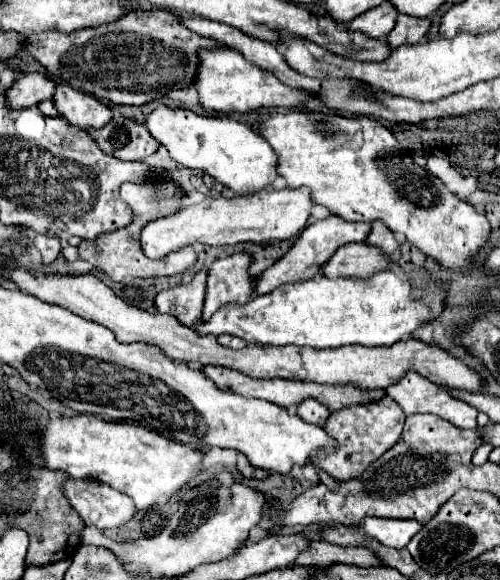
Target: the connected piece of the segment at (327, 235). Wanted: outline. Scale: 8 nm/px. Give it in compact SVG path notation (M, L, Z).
M328 216L324 220L318 220L318 222L310 224L300 234L300 238L296 240L296 244L290 248L290 252L286 256L282 256L272 268L268 268L260 276L256 276L256 282L254 282L256 292L254 294L262 296L262 294L268 294L268 292L276 290L282 284L296 284L296 282L304 282L304 280L314 278L318 274L320 266L324 266L324 262L328 262L340 246L350 244L350 242L364 242L368 232L370 232L370 224L366 224L366 222L348 222L340 216Z

